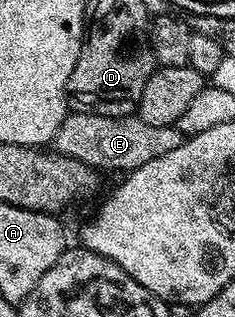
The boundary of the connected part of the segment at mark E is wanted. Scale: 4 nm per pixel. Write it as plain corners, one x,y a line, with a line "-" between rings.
75,110
67,114
66,120
56,129
52,147
57,154
84,161
84,165
93,167
99,172
122,171
129,173
164,153
177,149
183,141
183,134
177,126
144,125
137,117
115,117
113,115
93,115
91,111

